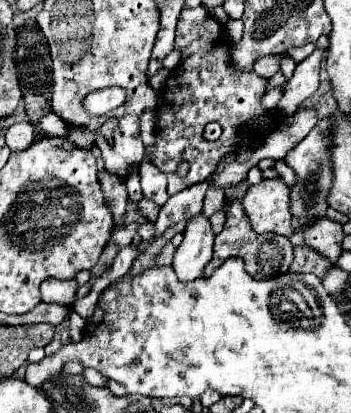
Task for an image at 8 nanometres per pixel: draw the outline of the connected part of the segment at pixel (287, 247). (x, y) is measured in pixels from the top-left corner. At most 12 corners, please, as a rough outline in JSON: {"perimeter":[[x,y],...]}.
{"perimeter":[[239,199],[227,205],[215,235],[211,275],[227,257],[269,279],[287,273],[293,245],[281,235],[251,231]]}

